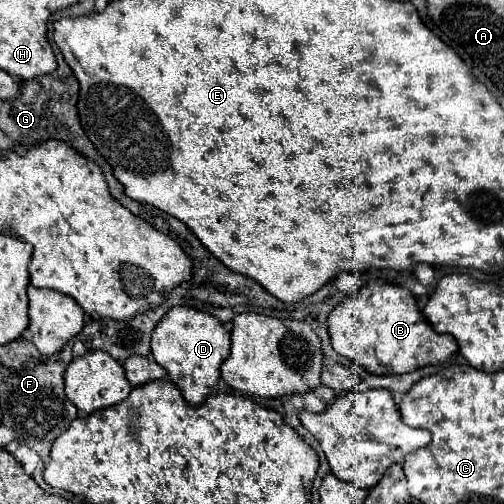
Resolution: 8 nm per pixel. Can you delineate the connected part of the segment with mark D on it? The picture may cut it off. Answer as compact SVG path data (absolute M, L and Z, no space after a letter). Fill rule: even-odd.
M185 305L173 307L165 315L165 319L155 327L151 339L151 353L155 361L169 373L173 383L179 387L181 395L193 405L199 405L201 399L215 391L215 385L221 375L219 367L229 357L229 347L229 331L219 319L205 311L197 311Z

